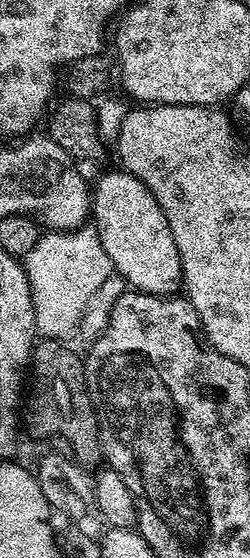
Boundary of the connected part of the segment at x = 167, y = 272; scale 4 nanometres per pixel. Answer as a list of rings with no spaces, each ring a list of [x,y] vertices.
[[[124,171],[105,173],[92,186],[93,208],[91,221],[103,243],[103,251],[111,259],[116,276],[122,277],[134,290],[149,293],[152,297],[167,297],[176,294],[182,288],[181,260],[175,247],[175,239],[171,235],[171,227],[167,227],[167,219],[159,207],[159,203],[151,195],[151,191],[137,177]]]

